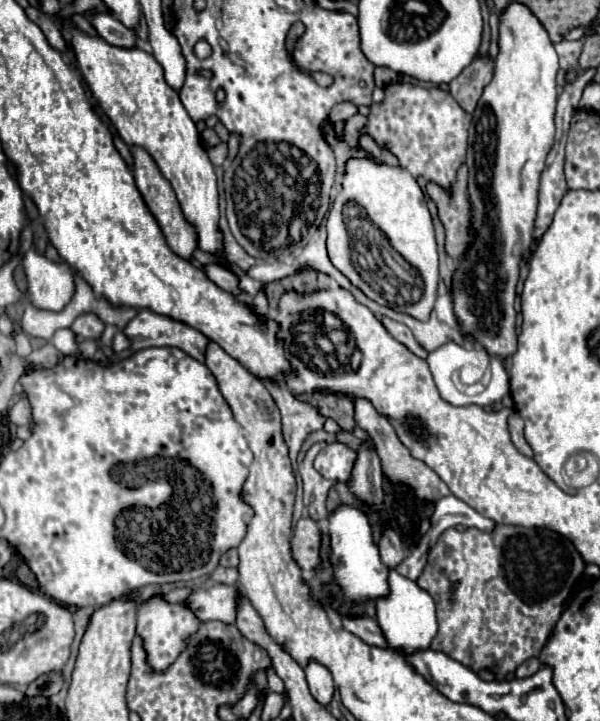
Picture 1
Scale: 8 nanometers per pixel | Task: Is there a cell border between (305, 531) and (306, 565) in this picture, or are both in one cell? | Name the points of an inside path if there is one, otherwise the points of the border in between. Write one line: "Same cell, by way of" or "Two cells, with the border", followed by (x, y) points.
Same cell, by way of (302, 548)

